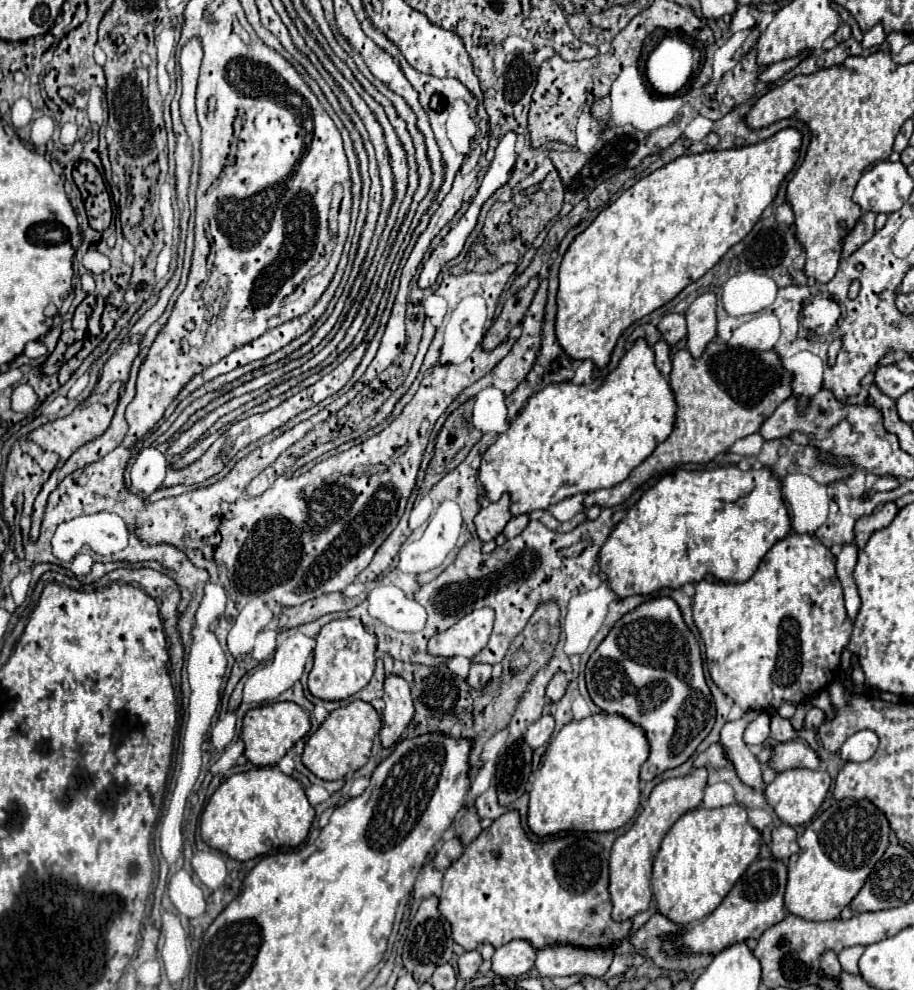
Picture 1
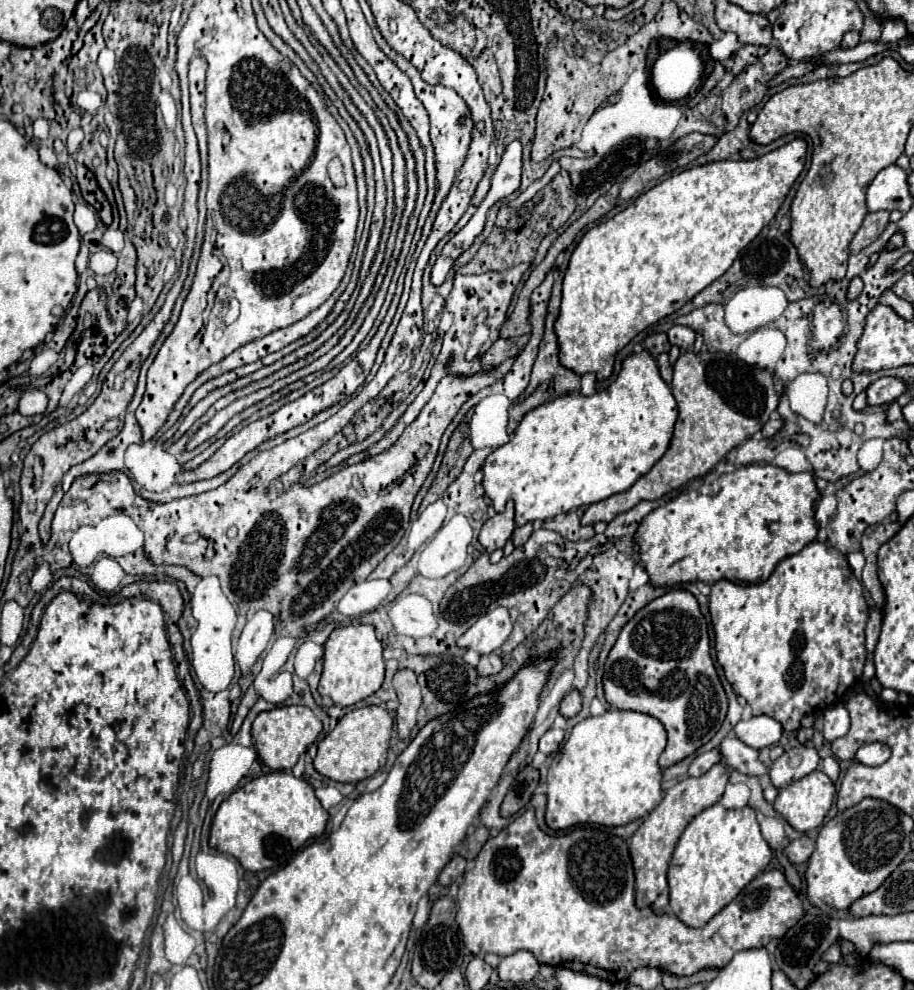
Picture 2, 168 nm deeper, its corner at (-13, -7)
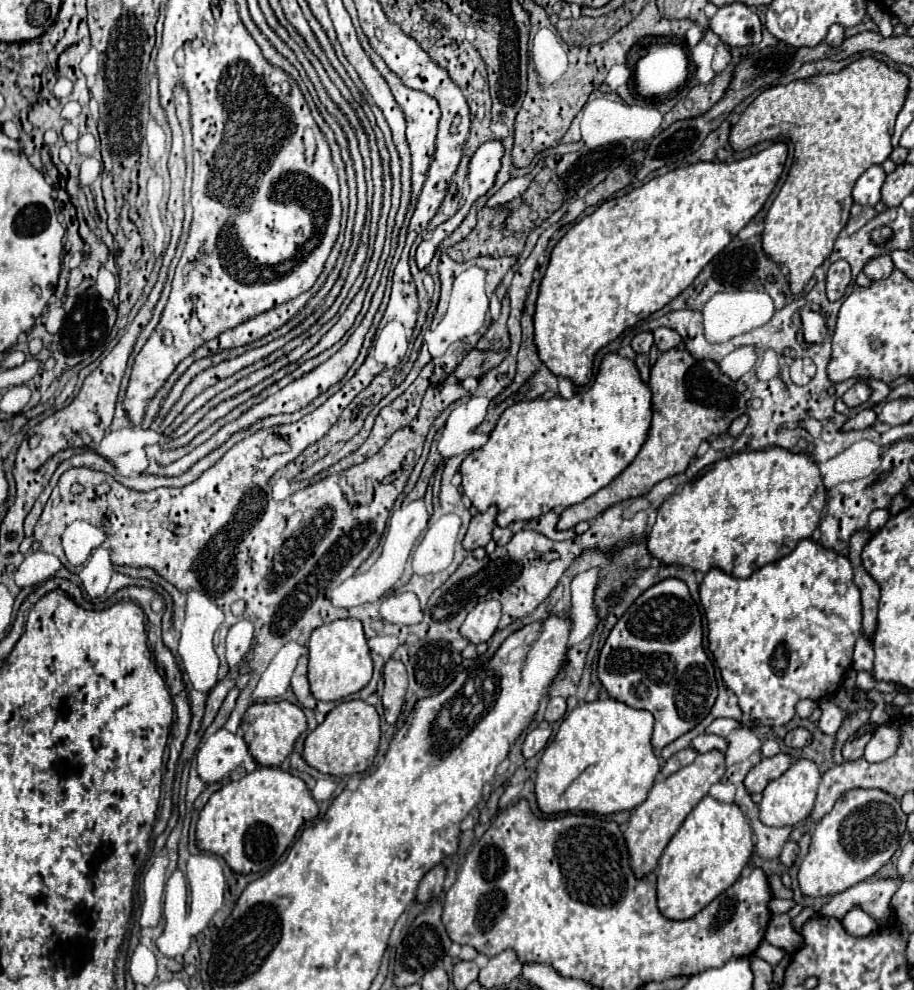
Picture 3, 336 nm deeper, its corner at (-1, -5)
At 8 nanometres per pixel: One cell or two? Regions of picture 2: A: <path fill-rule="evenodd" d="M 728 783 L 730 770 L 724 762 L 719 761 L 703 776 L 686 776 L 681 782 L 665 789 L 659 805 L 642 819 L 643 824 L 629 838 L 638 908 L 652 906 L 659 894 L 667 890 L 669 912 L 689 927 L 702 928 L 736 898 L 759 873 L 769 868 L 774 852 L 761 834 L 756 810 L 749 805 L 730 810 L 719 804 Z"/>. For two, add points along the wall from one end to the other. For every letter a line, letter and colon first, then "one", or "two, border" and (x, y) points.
A: two, border (718, 803), (705, 807), (678, 837), (668, 863), (667, 889)

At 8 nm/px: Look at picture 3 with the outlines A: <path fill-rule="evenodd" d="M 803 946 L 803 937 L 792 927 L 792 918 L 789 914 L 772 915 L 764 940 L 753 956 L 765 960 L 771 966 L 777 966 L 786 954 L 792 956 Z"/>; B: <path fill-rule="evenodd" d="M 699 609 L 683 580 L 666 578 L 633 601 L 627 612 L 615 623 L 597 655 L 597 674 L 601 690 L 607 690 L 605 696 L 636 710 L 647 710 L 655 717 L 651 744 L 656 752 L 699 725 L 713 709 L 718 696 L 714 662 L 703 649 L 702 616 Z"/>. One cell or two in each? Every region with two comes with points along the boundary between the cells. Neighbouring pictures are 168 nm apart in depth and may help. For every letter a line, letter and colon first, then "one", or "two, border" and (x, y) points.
A: two, border (764, 939), (780, 947), (786, 953)
B: one

